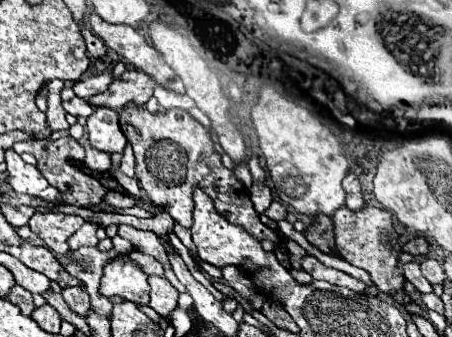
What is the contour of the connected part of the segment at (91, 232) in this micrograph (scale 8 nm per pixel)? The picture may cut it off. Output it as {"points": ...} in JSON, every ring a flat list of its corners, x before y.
{"points":[[85,222,71,238,69,238,69,246,71,246,71,250,77,250,77,248,81,248,81,246,97,246,97,242,99,242,99,238,97,238,97,224,93,224,93,222]]}

